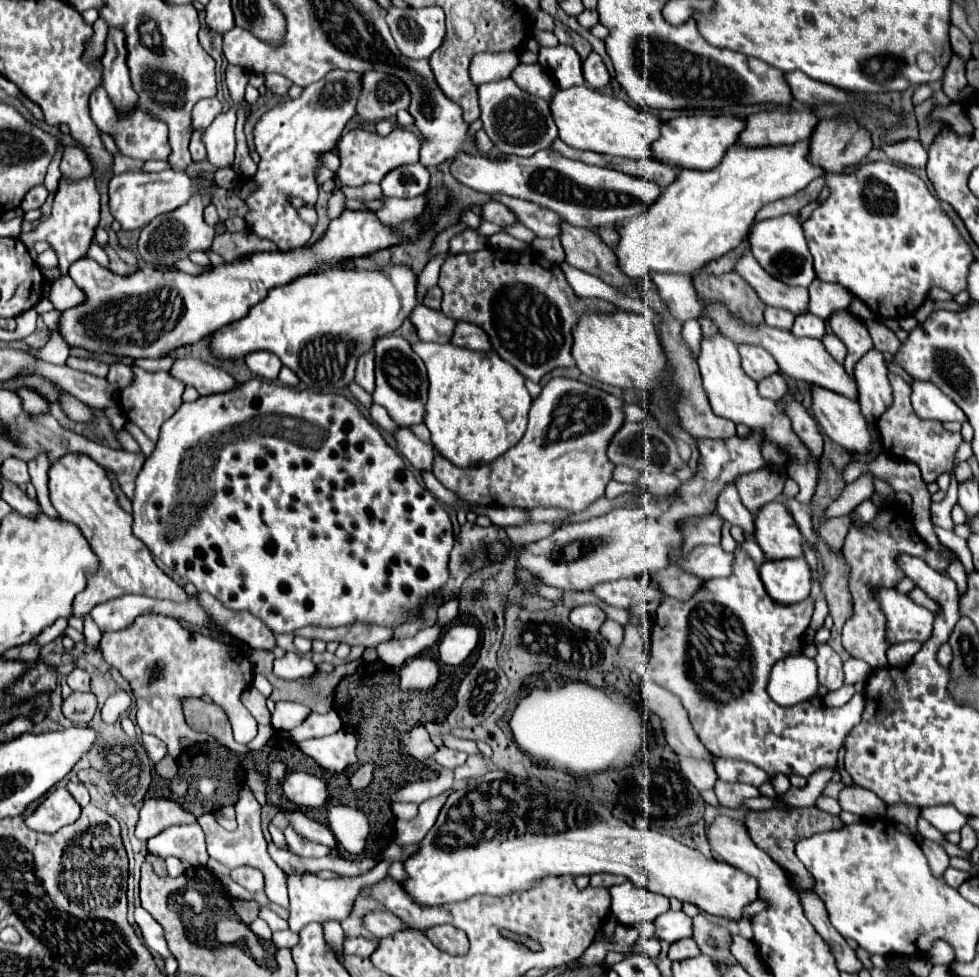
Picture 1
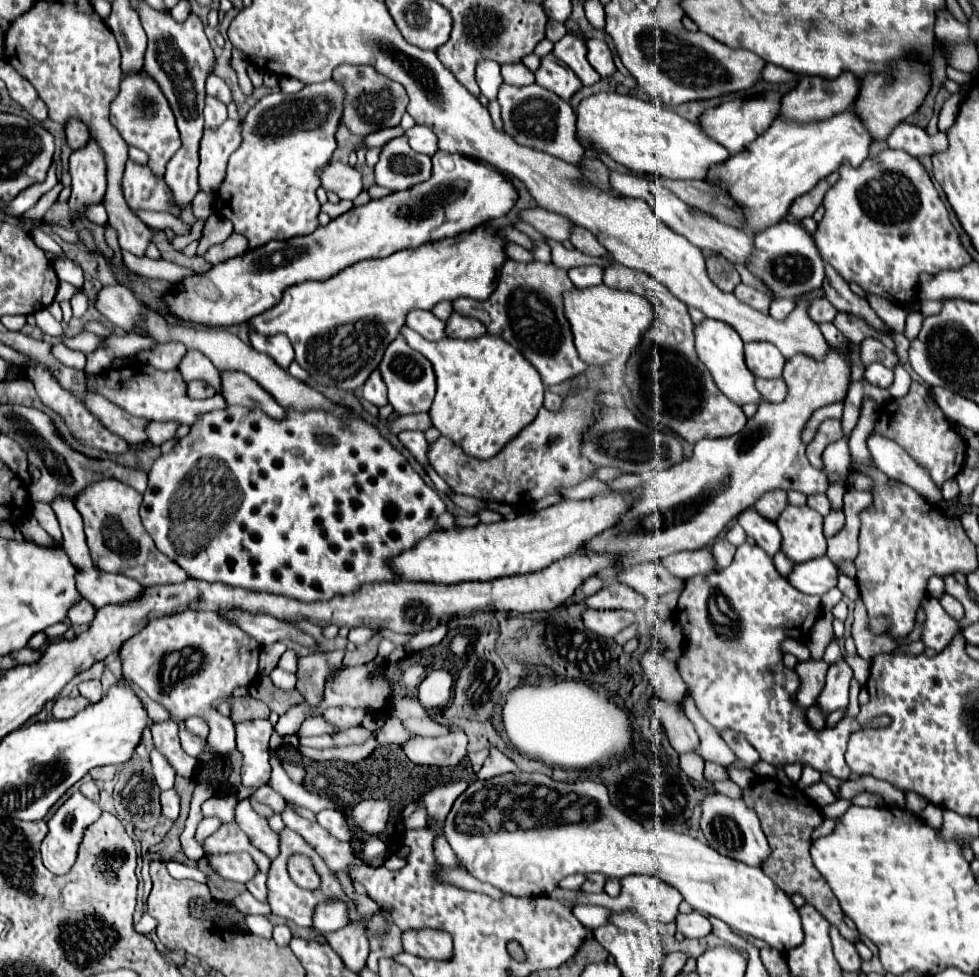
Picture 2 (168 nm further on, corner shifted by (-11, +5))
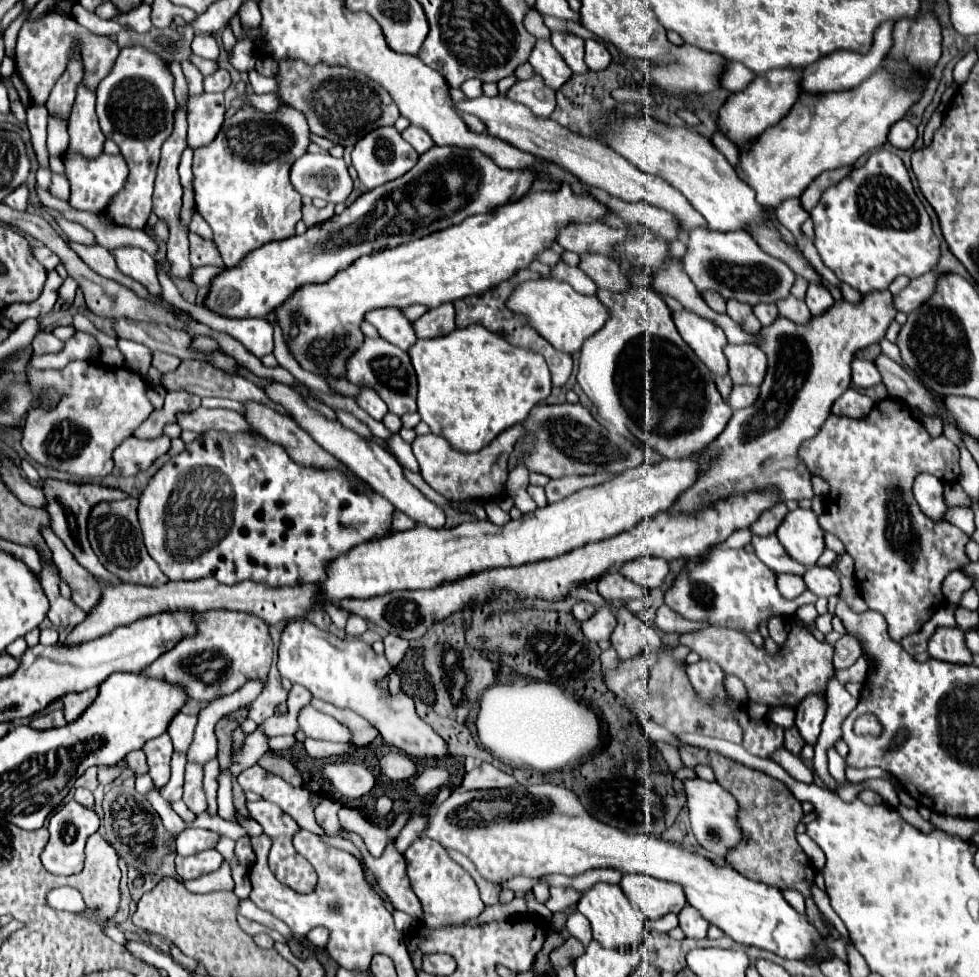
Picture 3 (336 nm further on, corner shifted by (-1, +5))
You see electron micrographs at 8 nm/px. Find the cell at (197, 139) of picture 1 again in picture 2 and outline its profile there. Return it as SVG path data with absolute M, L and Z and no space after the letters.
M207 96L205 100L205 128L217 130L227 120L227 106L223 106L217 98Z

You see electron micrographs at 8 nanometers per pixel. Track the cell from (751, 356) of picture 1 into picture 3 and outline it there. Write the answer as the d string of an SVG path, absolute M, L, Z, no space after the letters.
M739 344L739 346L725 346L723 354L729 364L729 376L733 384L751 384L759 386L765 378L767 358L765 354L753 344Z

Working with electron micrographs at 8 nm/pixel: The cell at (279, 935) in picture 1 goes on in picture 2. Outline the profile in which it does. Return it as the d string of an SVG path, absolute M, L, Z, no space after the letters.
M275 926L273 928L273 940L279 944L279 946L287 946L291 942L293 934L291 934L291 928L289 926Z

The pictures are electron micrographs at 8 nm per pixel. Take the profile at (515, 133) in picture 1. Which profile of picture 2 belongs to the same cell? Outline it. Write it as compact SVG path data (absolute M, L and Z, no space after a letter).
M501 84L499 96L501 104L501 118L503 118L503 132L511 134L515 142L523 146L531 146L535 150L547 152L557 156L569 164L575 164L583 158L583 146L579 146L575 138L575 112L569 102L559 98L557 94L541 88L539 84L529 86L511 86Z

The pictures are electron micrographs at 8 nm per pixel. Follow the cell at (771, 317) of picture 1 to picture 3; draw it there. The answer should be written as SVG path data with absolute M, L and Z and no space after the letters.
M757 304L757 306L753 306L753 314L757 316L757 320L759 320L763 326L771 326L773 320L779 316L775 304Z

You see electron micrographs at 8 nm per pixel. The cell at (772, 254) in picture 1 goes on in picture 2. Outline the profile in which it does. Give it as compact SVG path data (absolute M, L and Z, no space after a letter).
M781 220L769 226L765 232L755 236L755 268L753 272L773 290L777 298L795 298L807 290L819 288L825 278L823 258L815 246L815 240L809 230L801 224Z

